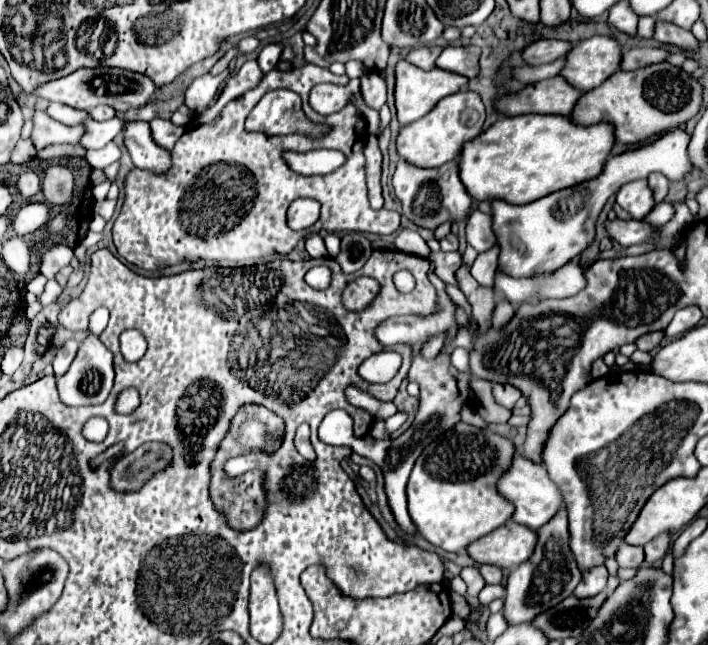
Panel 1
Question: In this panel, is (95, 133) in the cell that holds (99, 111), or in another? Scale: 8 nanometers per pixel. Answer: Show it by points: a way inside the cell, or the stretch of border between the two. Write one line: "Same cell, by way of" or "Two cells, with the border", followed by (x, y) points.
Two cells, with the border (89, 117), (92, 117), (94, 120), (97, 121), (106, 121), (115, 118), (118, 114)

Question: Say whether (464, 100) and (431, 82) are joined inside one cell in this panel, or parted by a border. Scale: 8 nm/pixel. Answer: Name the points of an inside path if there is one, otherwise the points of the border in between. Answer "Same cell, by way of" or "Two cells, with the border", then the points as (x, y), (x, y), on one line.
Two cells, with the border (401, 127), (420, 120), (422, 116), (426, 116), (446, 96), (451, 96), (456, 92), (460, 92), (460, 90), (467, 89)

